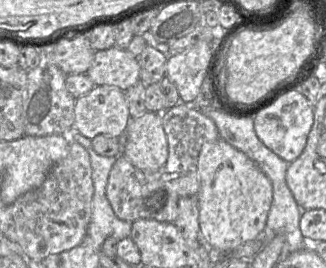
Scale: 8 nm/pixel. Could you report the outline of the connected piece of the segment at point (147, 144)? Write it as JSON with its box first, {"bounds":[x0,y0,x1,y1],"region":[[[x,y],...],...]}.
{"bounds":[122,111,168,172],"region":[[[147,111],[131,119],[123,136],[122,155],[144,172],[159,170],[168,158],[161,112]]]}

